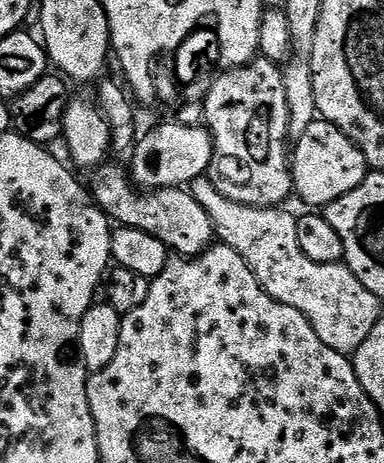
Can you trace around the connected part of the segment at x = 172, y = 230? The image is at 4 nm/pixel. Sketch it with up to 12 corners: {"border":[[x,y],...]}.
{"border":[[104,162],[89,188],[116,225],[145,230],[167,250],[199,256],[216,239],[183,188],[144,194]]}

